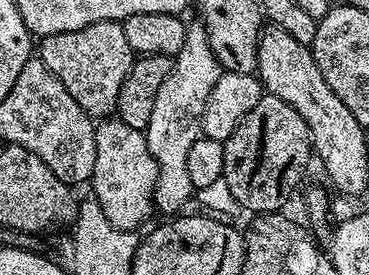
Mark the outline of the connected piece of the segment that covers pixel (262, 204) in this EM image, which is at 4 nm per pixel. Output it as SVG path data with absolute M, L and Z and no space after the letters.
M263 95L242 122L229 135L229 139L223 142L223 154L225 155L225 167L223 168L223 180L229 183L229 191L233 191L233 199L237 199L240 210L251 215L264 213L277 213L284 208L283 204L291 197L295 184L303 177L307 164L313 161L313 146L311 132L301 115L289 107L281 99L270 95Z

